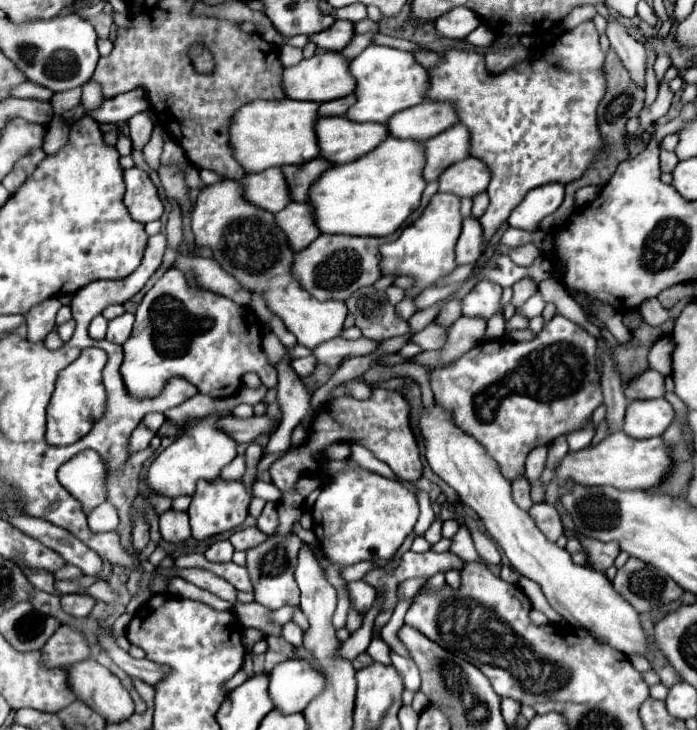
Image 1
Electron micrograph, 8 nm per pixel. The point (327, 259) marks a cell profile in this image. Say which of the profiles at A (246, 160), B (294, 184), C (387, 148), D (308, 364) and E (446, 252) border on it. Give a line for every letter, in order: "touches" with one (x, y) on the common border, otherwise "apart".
A: apart
B: apart
C: touches (353, 235)
D: apart
E: touches (379, 257)

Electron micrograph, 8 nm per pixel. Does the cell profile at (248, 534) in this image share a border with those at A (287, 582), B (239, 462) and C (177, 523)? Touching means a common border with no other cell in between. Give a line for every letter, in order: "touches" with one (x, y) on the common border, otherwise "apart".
A: touches (257, 545)
B: apart
C: apart

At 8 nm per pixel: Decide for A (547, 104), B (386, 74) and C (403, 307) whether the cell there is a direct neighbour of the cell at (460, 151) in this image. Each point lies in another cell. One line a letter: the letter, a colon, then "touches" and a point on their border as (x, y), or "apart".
A: touches (468, 134)
B: apart
C: apart

